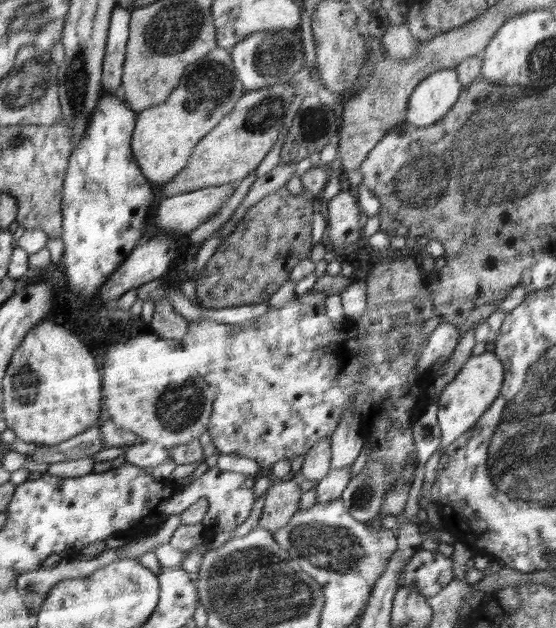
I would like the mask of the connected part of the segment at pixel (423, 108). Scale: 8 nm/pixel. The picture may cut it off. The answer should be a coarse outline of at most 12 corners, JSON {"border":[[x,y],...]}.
{"border":[[455,68],[413,90],[405,124],[427,127],[449,113],[463,89]]}

